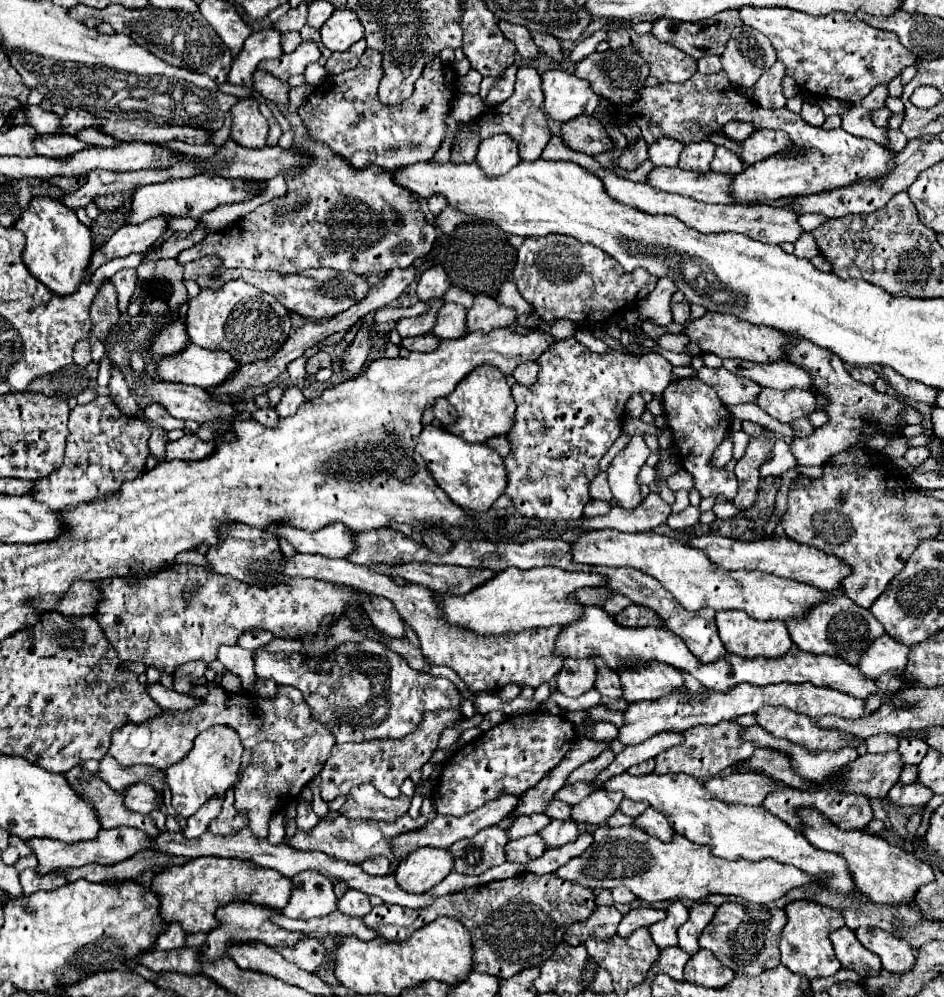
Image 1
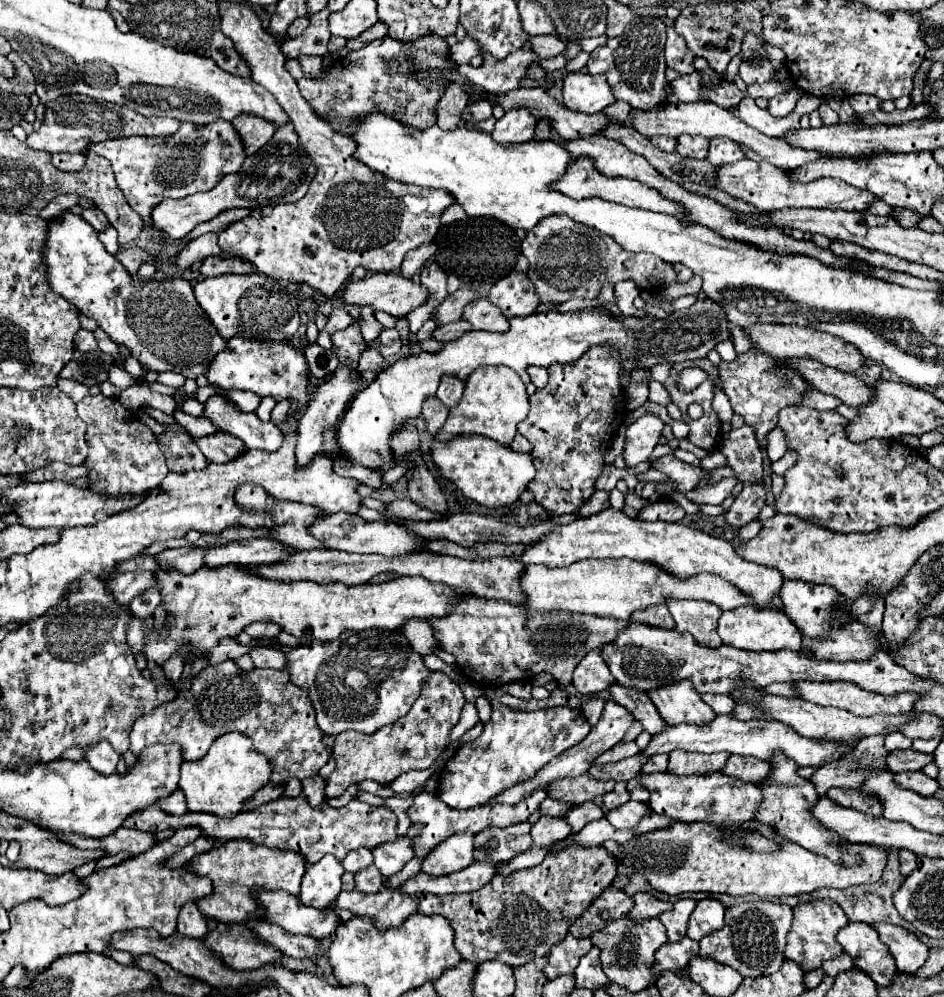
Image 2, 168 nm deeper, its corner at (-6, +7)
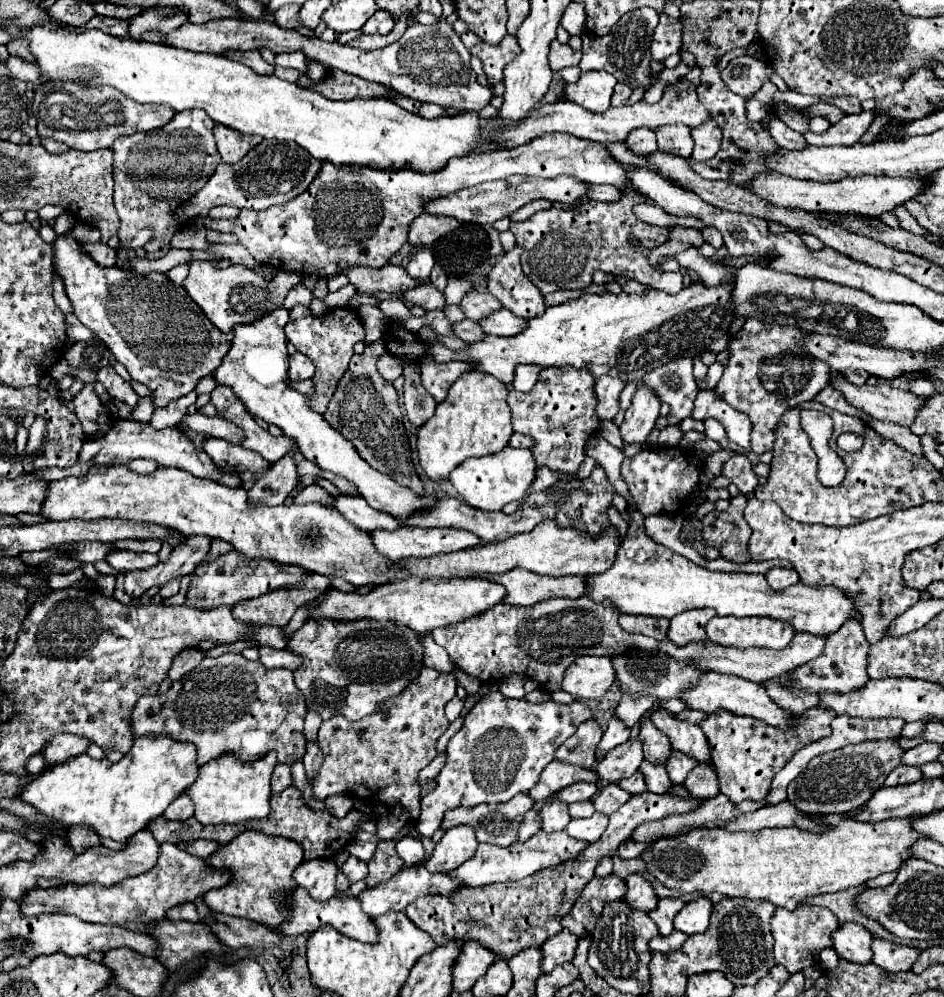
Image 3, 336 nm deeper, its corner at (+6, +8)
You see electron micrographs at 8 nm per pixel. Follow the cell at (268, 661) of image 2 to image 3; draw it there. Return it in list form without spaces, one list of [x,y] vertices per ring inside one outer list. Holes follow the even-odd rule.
[[[260,646],[260,662],[274,670],[274,668],[286,668],[286,670],[296,670],[300,666],[300,656],[292,654],[292,652],[286,652],[286,650],[274,650],[274,648],[268,648],[268,646]]]

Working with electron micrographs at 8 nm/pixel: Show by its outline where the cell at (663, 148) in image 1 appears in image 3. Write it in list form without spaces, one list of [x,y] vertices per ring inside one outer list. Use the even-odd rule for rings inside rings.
[[[638,128],[636,132],[632,132],[632,136],[628,136],[628,140],[624,144],[628,144],[630,150],[640,152],[640,156],[646,156],[648,152],[654,152],[658,148],[656,134],[650,128]]]

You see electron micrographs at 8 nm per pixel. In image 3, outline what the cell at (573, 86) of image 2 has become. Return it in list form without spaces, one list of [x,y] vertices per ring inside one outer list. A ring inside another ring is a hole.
[[[604,70],[582,72],[580,78],[572,84],[564,84],[562,96],[568,102],[574,102],[590,112],[604,112],[610,108],[610,96],[616,86],[616,80]]]

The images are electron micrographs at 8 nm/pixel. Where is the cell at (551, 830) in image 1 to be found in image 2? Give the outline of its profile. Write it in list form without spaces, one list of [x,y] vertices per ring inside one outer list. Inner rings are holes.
[[[588,801],[588,803],[578,805],[576,809],[572,809],[572,811],[566,815],[566,821],[570,823],[572,831],[576,833],[576,831],[584,829],[584,825],[588,825],[588,823],[600,819],[600,817],[604,817],[604,809],[602,809],[596,801]]]

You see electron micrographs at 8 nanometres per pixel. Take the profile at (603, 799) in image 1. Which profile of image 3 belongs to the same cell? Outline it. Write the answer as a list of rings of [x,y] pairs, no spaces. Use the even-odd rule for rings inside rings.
[[[554,760],[552,764],[548,764],[548,768],[544,768],[536,788],[532,788],[532,792],[528,792],[528,794],[534,802],[540,802],[576,782],[594,782],[596,784],[598,780],[600,780],[598,774],[592,770],[586,770],[586,768],[580,768],[574,764],[562,764],[562,762]]]

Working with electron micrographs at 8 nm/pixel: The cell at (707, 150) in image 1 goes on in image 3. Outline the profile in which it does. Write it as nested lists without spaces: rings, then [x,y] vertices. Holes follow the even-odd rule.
[[[670,124],[664,128],[656,128],[656,138],[658,138],[658,150],[674,154],[674,156],[684,156],[690,158],[694,140],[690,136],[690,128],[684,124]]]

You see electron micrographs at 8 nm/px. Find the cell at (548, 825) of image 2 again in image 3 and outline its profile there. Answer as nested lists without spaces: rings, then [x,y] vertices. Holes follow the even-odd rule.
[[[554,800],[544,802],[544,804],[540,806],[538,814],[540,814],[540,830],[546,832],[546,834],[560,832],[560,830],[564,830],[566,824],[570,822],[568,806],[566,806],[566,804],[560,804],[560,802],[554,802]]]

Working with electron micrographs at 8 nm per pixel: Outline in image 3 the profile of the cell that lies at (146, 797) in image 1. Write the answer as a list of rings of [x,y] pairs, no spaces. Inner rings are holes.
[[[186,794],[178,796],[166,810],[164,810],[164,818],[168,820],[186,820],[192,818],[192,800],[188,800]]]

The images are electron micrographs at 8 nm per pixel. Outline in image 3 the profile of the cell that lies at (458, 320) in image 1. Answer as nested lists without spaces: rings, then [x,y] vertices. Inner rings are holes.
[[[500,308],[492,312],[490,316],[478,320],[478,326],[482,328],[484,334],[494,334],[494,336],[516,336],[520,328],[524,328],[524,318],[512,316],[512,312]]]

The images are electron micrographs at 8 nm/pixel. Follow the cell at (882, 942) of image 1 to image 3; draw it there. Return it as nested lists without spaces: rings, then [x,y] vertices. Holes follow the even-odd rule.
[[[874,938],[872,950],[874,950],[872,962],[880,968],[886,968],[888,972],[910,970],[920,954],[916,948],[900,946],[900,944],[894,944],[890,940],[882,940],[882,938]]]

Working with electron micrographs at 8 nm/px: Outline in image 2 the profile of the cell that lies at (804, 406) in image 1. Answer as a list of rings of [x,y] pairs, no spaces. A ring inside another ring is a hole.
[[[810,391],[806,393],[804,401],[800,405],[806,405],[806,407],[812,407],[812,409],[836,409],[838,405],[842,405],[842,401],[838,397],[832,397],[832,395],[826,395],[826,393],[820,393],[820,391]]]

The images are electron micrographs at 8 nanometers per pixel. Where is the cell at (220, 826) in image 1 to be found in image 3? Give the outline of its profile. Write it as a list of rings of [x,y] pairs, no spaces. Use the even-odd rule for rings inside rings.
[[[278,764],[274,768],[274,774],[272,774],[272,794],[280,794],[284,788],[288,788],[292,784],[292,778],[290,778],[290,766],[286,764]]]

